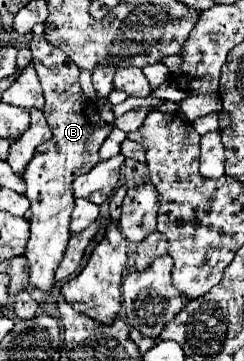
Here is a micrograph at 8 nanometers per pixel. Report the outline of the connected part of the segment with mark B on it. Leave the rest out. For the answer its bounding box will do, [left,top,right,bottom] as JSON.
[23,37,109,295]

